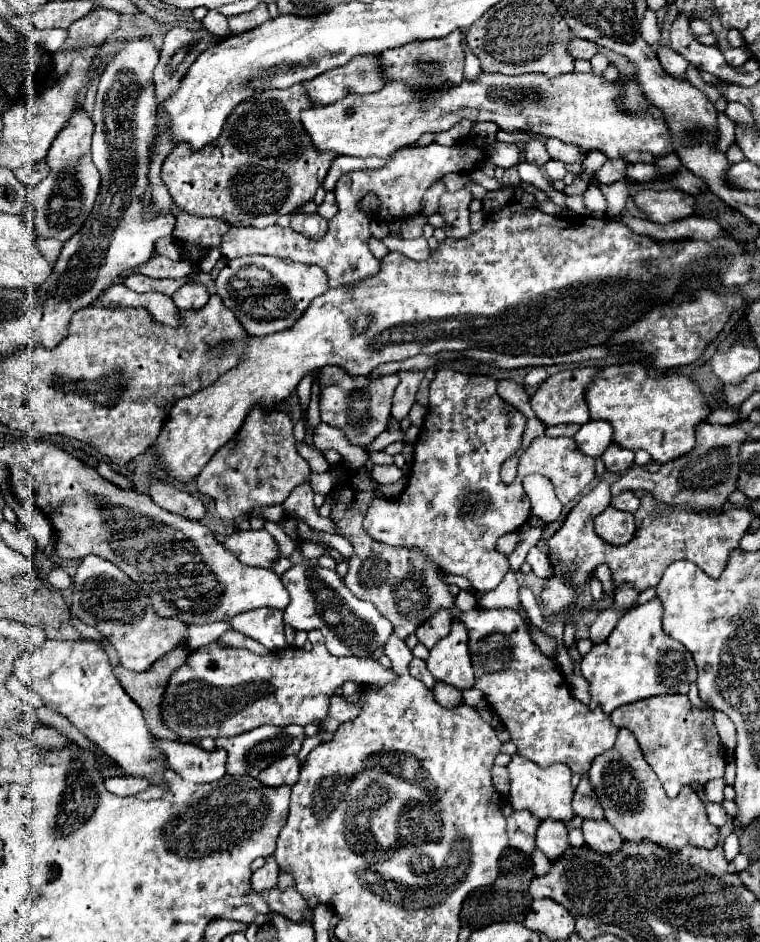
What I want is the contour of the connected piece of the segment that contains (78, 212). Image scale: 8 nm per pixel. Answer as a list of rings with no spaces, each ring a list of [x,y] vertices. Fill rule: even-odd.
[[[78,105],[66,129],[62,129],[62,133],[58,133],[58,137],[54,139],[54,145],[50,147],[50,153],[46,157],[50,173],[40,185],[28,191],[28,207],[24,211],[24,217],[36,231],[36,235],[68,241],[68,237],[72,237],[90,215],[100,191],[100,173],[90,155],[92,131],[94,125],[90,121],[90,115],[84,111],[82,105]]]

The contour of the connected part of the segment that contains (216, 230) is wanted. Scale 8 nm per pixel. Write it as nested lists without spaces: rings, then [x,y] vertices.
[[[180,213],[174,225],[174,239],[180,243],[182,259],[202,260],[208,249],[218,247],[228,225],[214,217],[194,217],[188,213]]]

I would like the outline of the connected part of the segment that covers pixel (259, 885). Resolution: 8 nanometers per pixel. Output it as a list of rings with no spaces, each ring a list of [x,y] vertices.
[[[266,857],[266,863],[264,867],[256,869],[252,873],[252,887],[254,891],[262,891],[262,889],[268,889],[268,887],[274,887],[278,883],[278,863],[274,861],[274,857]]]

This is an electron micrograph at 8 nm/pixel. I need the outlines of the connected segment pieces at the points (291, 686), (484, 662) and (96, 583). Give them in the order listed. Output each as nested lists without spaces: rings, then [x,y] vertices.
[[[310,633],[308,635],[310,637],[310,641],[312,641],[312,651],[304,651],[304,649],[296,649],[296,647],[284,647],[284,649],[280,649],[280,651],[274,651],[274,653],[268,653],[268,655],[256,655],[256,653],[252,653],[252,651],[248,651],[248,649],[242,649],[242,647],[224,647],[224,645],[220,645],[218,641],[212,641],[212,643],[208,643],[208,645],[204,645],[204,647],[198,647],[196,651],[192,651],[190,653],[190,657],[186,659],[186,663],[182,665],[182,667],[178,667],[172,675],[170,675],[170,681],[168,681],[168,685],[166,685],[166,689],[164,689],[164,695],[162,695],[162,701],[160,701],[160,713],[162,713],[162,723],[174,733],[174,735],[178,735],[178,739],[182,739],[182,741],[192,741],[192,743],[198,743],[198,741],[202,741],[204,737],[214,737],[214,739],[218,739],[218,737],[234,737],[234,735],[238,735],[238,733],[246,733],[246,731],[250,731],[250,729],[256,729],[258,725],[278,725],[278,727],[286,727],[286,725],[308,725],[308,723],[312,723],[312,721],[322,721],[324,717],[326,717],[326,711],[328,711],[328,701],[330,701],[330,697],[334,695],[334,691],[344,683],[344,681],[358,681],[358,683],[376,683],[376,685],[386,685],[386,683],[390,683],[390,681],[394,681],[394,677],[396,677],[396,673],[392,671],[392,669],[384,669],[376,659],[372,659],[372,657],[334,657],[328,649],[326,649],[326,643],[322,641],[322,633],[320,635],[316,635],[316,633]]]
[[[452,607],[450,613],[460,617],[470,633],[470,657],[476,671],[474,687],[486,695],[490,709],[500,717],[518,753],[540,767],[564,763],[572,773],[586,773],[592,759],[614,745],[618,727],[602,709],[590,711],[588,705],[570,695],[562,671],[534,645],[516,611],[474,607],[466,613],[454,613]]]
[[[98,555],[80,559],[70,609],[82,623],[96,627],[116,647],[120,663],[132,671],[146,671],[156,659],[186,641],[186,625],[182,621],[154,615],[146,593],[142,597],[142,589],[122,569]]]

